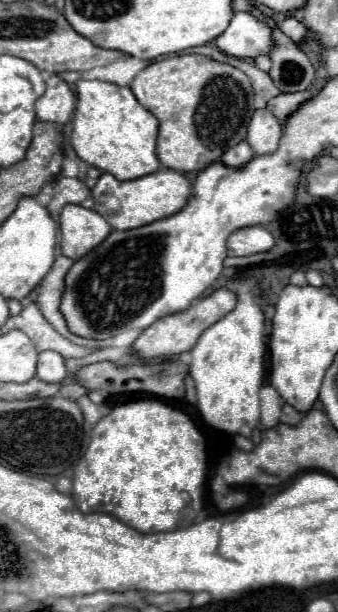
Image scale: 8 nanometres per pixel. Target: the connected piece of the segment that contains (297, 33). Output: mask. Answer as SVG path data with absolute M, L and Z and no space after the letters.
M287 16L283 22L279 22L279 28L281 28L281 32L285 32L285 36L289 36L295 44L299 44L299 42L305 38L305 32L307 32L307 28L305 28L299 20L295 20L293 16Z

